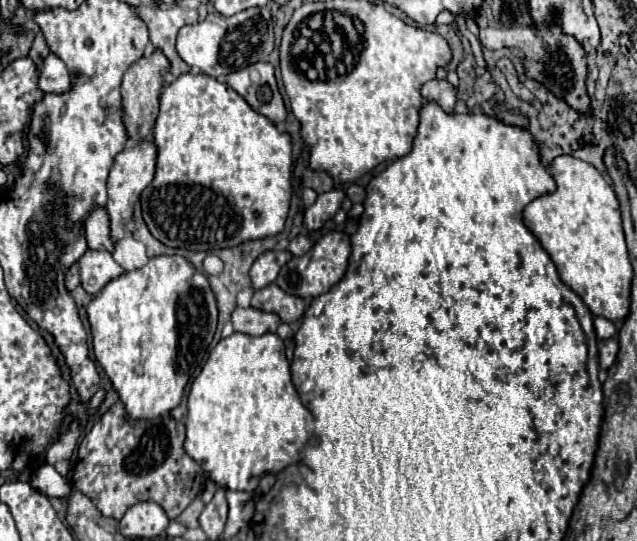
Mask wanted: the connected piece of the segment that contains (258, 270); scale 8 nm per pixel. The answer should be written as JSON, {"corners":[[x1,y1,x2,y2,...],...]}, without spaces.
{"corners":[[265,252,251,268,251,280,253,280,253,290,261,290,275,282,281,266,289,260,291,256,285,252]]}

